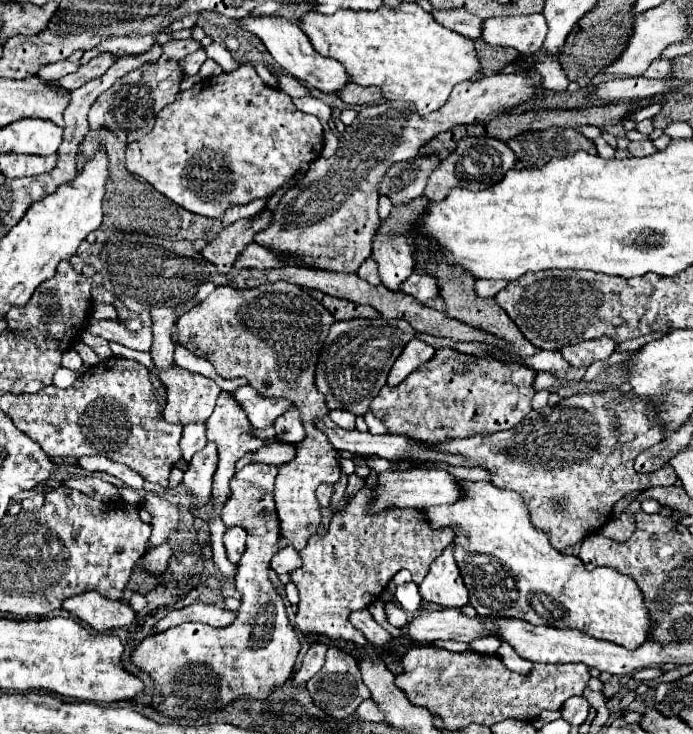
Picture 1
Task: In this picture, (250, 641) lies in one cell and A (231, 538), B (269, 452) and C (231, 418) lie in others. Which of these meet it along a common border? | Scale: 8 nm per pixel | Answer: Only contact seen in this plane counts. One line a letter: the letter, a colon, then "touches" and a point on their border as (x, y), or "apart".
A: touches (245, 540)
B: touches (266, 463)
C: touches (228, 489)

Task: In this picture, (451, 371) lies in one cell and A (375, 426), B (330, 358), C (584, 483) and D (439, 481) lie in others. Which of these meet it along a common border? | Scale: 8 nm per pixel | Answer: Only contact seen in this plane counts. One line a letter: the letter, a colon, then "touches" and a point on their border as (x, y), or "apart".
A: touches (380, 419)
B: touches (376, 396)
C: touches (486, 434)
D: apart

